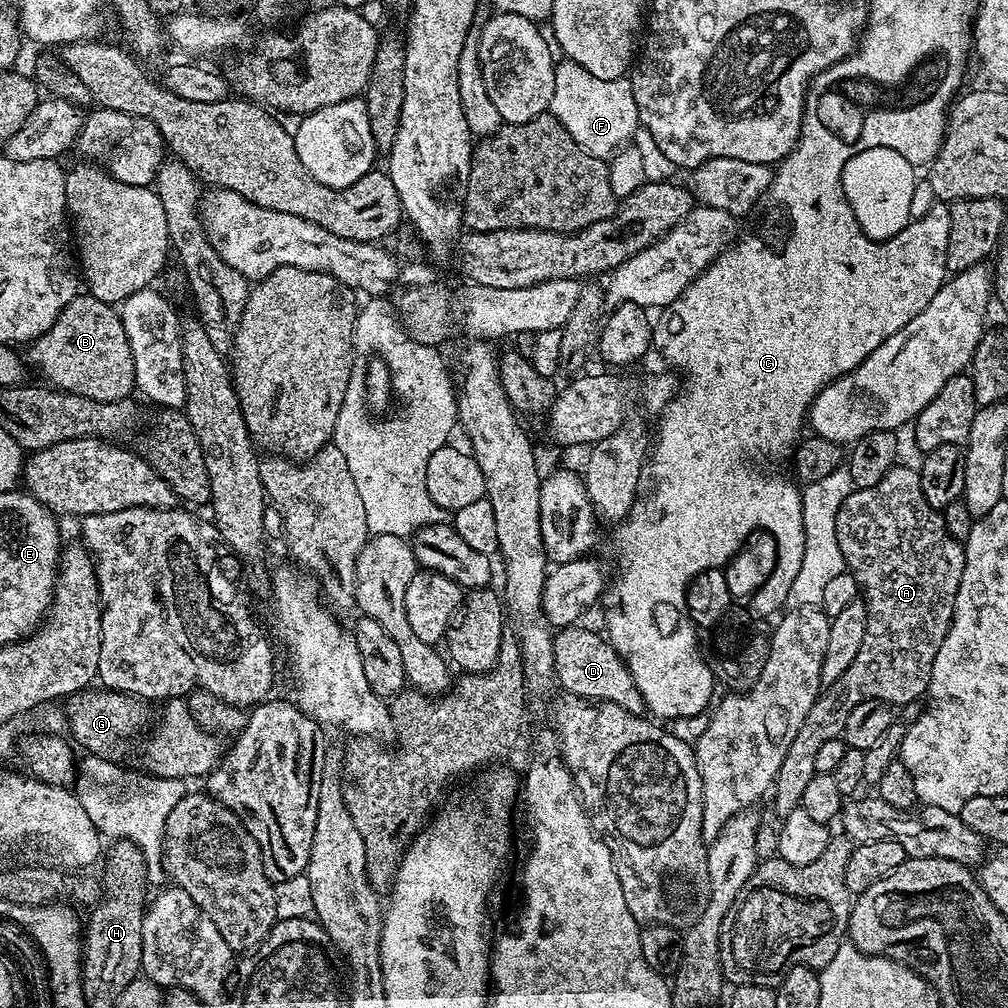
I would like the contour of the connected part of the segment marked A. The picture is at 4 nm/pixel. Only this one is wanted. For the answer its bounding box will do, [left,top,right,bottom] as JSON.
[770,467,963,818]

